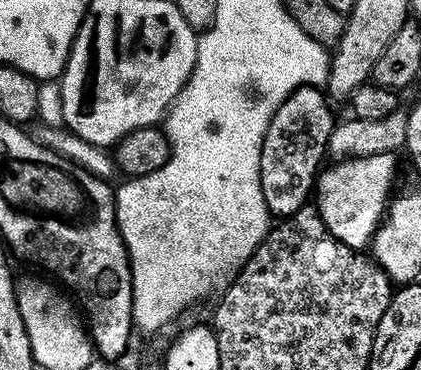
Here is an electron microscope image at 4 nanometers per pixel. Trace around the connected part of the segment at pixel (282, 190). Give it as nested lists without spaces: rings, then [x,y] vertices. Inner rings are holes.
[[[298,87],[289,93],[289,97],[285,97],[285,101],[281,101],[277,113],[273,113],[273,121],[269,121],[269,129],[261,145],[261,197],[265,197],[265,205],[272,216],[286,217],[308,206],[317,176],[324,166],[323,155],[325,159],[328,154],[327,142],[337,122],[337,116],[331,112],[330,105],[328,96],[320,88]]]

